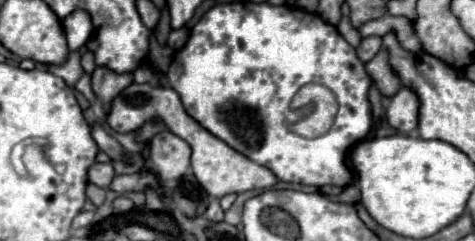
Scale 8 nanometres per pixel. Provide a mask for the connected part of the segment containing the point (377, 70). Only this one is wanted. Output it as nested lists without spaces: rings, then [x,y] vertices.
[[[384,47],[378,51],[378,55],[372,61],[366,63],[366,71],[372,77],[372,81],[378,85],[378,89],[384,97],[392,97],[402,85],[402,79],[392,69],[392,65],[388,61],[388,51]]]

